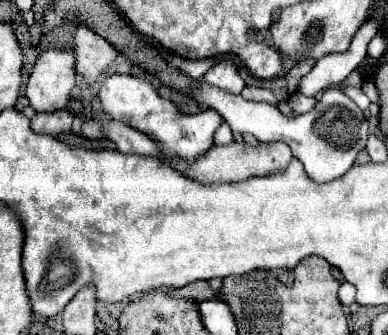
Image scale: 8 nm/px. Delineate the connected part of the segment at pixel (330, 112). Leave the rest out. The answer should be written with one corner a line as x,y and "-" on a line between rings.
201,83
199,89
193,93
193,99
199,105
215,109
233,131
237,133
251,133
257,137
261,143
267,141
283,141
291,147
293,157
297,157
303,165
307,175
313,181
333,181
341,177
345,171
349,171
355,163
357,153
365,147
367,141
367,129
369,123
363,115
363,111
337,87
337,89
327,89
319,103
303,115
295,117
285,117
281,111
269,103
255,103
255,101
245,101
241,95
233,93
223,93
217,87
211,87
207,83

